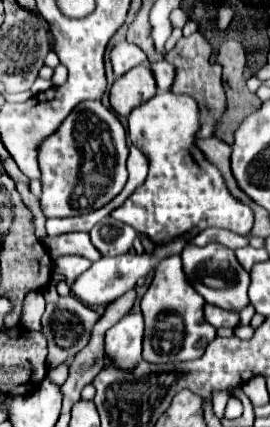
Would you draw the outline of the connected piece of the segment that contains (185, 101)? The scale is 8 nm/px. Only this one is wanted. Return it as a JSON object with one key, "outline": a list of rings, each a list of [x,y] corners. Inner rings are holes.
{"outline":[[[158,91],[150,101],[142,103],[128,115],[130,141],[148,157],[150,171],[146,181],[128,197],[112,217],[124,223],[130,223],[138,233],[146,235],[152,243],[170,243],[182,235],[186,235],[192,227],[222,227],[240,235],[248,235],[254,225],[254,211],[238,201],[226,187],[222,173],[216,165],[212,165],[204,153],[196,147],[196,133],[200,131],[200,107],[190,95],[176,95],[172,91]]]}

